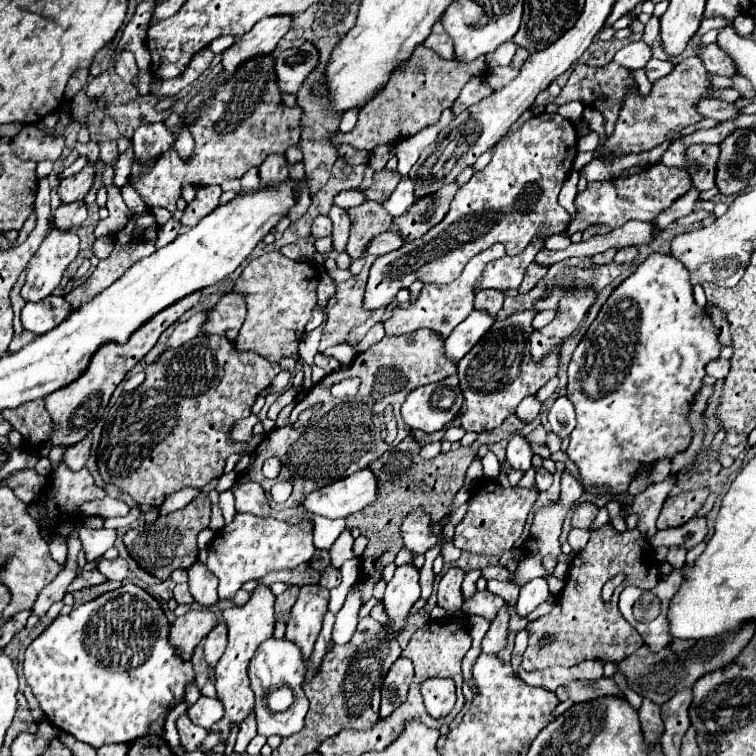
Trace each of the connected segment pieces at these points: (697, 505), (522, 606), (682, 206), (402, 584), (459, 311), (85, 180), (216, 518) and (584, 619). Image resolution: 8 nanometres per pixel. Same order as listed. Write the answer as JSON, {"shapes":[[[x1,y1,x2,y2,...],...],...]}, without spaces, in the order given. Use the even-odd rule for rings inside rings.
{"shapes":[[[702,488,696,490,696,500,666,500,658,516,656,528,664,530,664,528,676,528,686,524,690,518,696,516,696,512,702,508,706,498,708,498,708,490]],[[534,578,520,588,520,596,516,602,516,614,526,618,536,606,546,602,548,598,548,582,544,578]],[[692,188,688,194,684,194,682,198,678,198,668,210,664,210,660,216,656,216,654,218,654,226,656,226,656,230,664,230,664,228,668,228,672,222,676,222,680,216,686,216,686,214,690,214,692,210,694,210,694,204,696,204,696,200,698,200,698,190,696,188]],[[400,566,394,572,394,578,388,582,382,604,388,614,388,622,384,624,386,634,390,640,398,638,410,614,410,608,420,598,420,584,418,584,418,568,416,566]],[[494,244,490,246,488,250,476,254,468,264,466,268,462,270,462,274,446,284,446,286,436,286,436,284,426,284,422,288,422,294,416,302,408,304,408,306,396,306,392,310,392,316,386,318,382,324,384,324,384,332,386,336,400,336,400,334,410,334,410,332,416,332,420,328,428,328,436,334,440,334,442,338,448,338,448,334,474,310,474,284,478,280,478,276,482,274,484,266,496,258,502,258,506,256,504,252,504,246,502,244]],[[86,164,78,174,60,180,60,188,58,188,60,200,62,202,82,200,90,192,90,188,94,186,96,176,98,176,98,168,94,164]],[[214,489,209,492,211,499,211,517,210,517,210,530,212,532,220,532,225,526,222,510,218,507,218,495,219,493]],[[610,526,598,528,596,532,592,532,586,548,580,550,568,564,566,582,562,592,556,596,552,612,528,624,528,648,524,652,522,666,526,670,542,670,550,666,572,668,584,660,602,660,618,664,620,660,628,658,644,642,642,636,620,616,618,594,624,586,640,586,650,590,658,584,658,580,660,568,654,560,654,550,636,528,626,532,616,532],[616,574,624,574,626,578,614,590,612,600,604,602,602,586],[544,640,548,640,548,644,542,644]]]}

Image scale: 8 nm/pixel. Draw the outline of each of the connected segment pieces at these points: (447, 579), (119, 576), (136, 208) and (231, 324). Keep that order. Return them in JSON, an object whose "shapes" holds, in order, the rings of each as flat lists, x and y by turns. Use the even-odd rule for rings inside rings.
{"shapes":[[[450,568,438,586,438,606,442,606,448,614,454,614,460,610,464,596,460,592,460,584,462,584,464,572,460,568]],[[122,558,114,560,98,560,96,570,100,570,108,580,124,580,128,576,128,566]],[[124,186,122,188,122,198,126,202,126,206,130,208,132,214,142,214,142,212,148,212,150,208,144,204,144,200,140,198,140,194,132,188,132,186]],[[228,292,216,302,214,308,208,310,206,322,202,324,202,334,220,334,226,336,230,342,234,342,238,338,246,314,244,296,238,292]]]}

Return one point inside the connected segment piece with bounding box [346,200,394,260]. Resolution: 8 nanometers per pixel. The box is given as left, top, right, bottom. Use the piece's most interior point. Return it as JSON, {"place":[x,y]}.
{"place":[369,219]}

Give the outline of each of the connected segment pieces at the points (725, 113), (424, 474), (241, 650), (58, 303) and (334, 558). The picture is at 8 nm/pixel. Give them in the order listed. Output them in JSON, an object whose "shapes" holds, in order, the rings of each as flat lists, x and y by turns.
{"shapes":[[[700,100,700,114,706,118,712,118,716,122,726,122,726,120,734,120,738,116,738,108,732,102,726,100]],[[412,436,404,438,394,450,386,452,382,458,374,460,372,466,368,466,378,480,378,500,368,504,364,510,352,514,346,518,348,530,358,528,366,538,368,546,362,556,360,564,360,580,356,582,362,592,362,604,366,604,372,598,372,588,376,582,382,580,382,570,386,564,394,562,398,550,404,546,402,536,400,536,400,524,408,512,414,508,424,508,432,514,432,520,438,522,442,520,454,502,456,492,464,486,464,476,470,466,470,462,476,458,478,452,478,442,468,446,466,450,456,450,448,452,446,460,424,460,420,458,420,444,412,440]],[[260,584,252,592,250,600,244,606,226,608,222,612,222,618,228,626,228,646,214,668,214,676,216,676,216,696,224,706,224,716,208,732,218,732,222,736,222,742,226,744,232,726,240,726,242,720,246,716,250,716,254,710,254,692,250,690,250,684,248,684,248,660,254,656,260,642,272,638,272,632,274,632,274,594,270,592,268,586]],[[48,296,36,304,26,304,22,310,22,324,26,330,44,334,66,320,72,312,72,306,64,296]],[[344,530,330,550,330,566,338,570,348,558,354,558,354,554,352,554,352,540,348,538,348,530]]]}

